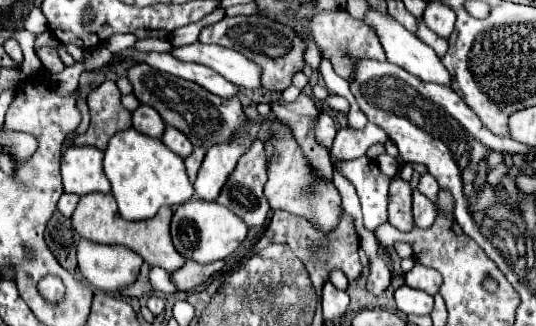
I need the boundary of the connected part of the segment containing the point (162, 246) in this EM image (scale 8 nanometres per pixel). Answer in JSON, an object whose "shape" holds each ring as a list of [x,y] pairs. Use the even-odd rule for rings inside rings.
{"shape":[[[93,192],[87,194],[79,200],[79,206],[75,208],[71,222],[73,228],[87,240],[91,242],[99,242],[99,244],[121,244],[127,246],[131,250],[135,250],[149,266],[159,266],[167,272],[175,272],[179,270],[185,260],[183,256],[179,256],[179,252],[175,250],[171,236],[169,236],[169,222],[171,222],[171,208],[163,206],[163,210],[159,210],[159,214],[155,214],[155,218],[149,218],[147,222],[127,222],[119,216],[117,212],[117,202],[113,198],[113,194],[101,194],[101,192]]]}

